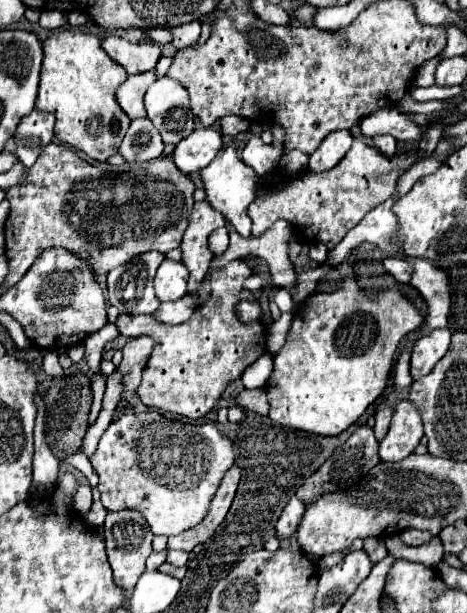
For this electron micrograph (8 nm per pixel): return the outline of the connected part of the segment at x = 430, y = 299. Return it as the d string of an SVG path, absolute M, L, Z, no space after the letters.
M416 263L410 285L416 287L428 303L428 315L424 321L426 331L448 327L448 317L450 317L448 275L442 269L434 267L432 263Z

